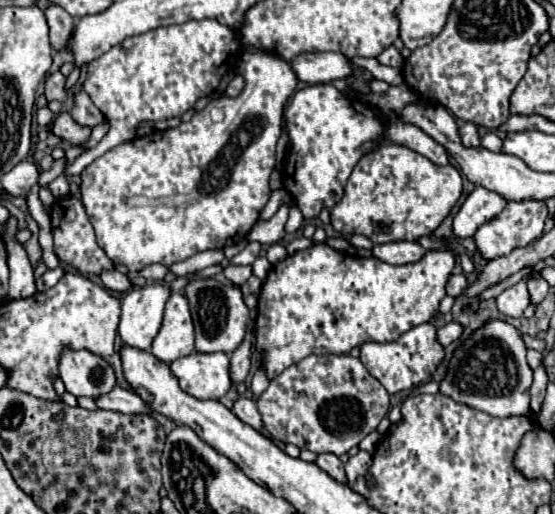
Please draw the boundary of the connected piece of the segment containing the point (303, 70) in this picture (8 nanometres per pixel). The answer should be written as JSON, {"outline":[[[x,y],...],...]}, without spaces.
{"outline":[[[302,52],[290,62],[298,80],[306,84],[324,84],[350,74],[350,62],[338,52]]]}

